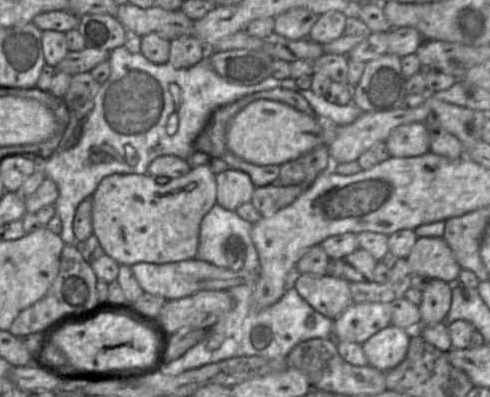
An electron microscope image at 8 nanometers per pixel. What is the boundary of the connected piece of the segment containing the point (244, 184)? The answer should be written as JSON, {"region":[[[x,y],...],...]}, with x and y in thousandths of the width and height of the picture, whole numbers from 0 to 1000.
{"region":[[[463,426],[441,441],[443,511],[471,531],[498,514],[512,509],[520,466],[510,443],[480,426]]]}

